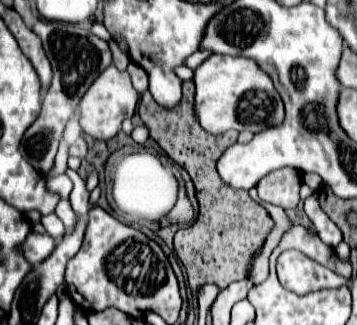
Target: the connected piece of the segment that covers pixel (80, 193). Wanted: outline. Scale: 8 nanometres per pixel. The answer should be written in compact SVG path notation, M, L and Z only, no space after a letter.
M81 177L73 179L75 185L73 185L73 191L71 191L71 207L73 211L79 215L79 217L87 217L87 211L89 211L89 191L85 187L85 181Z

